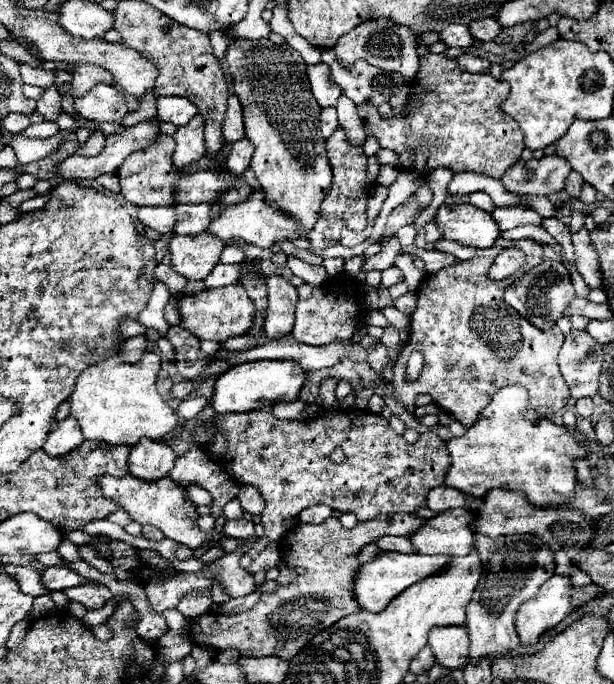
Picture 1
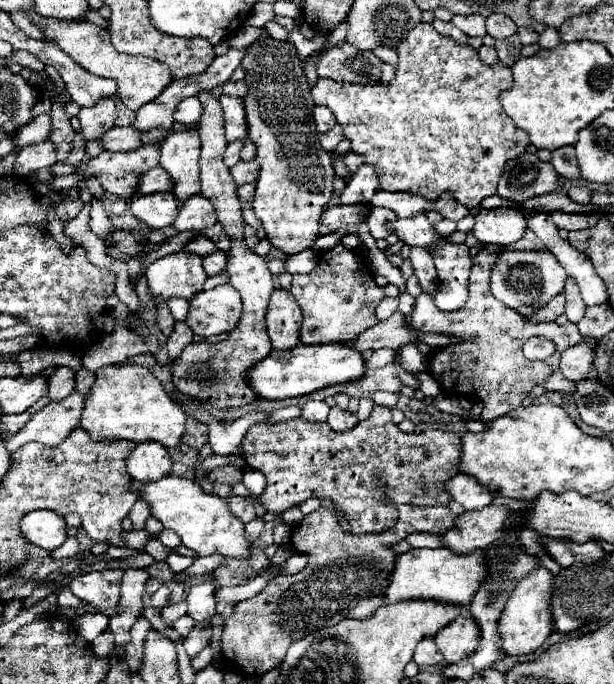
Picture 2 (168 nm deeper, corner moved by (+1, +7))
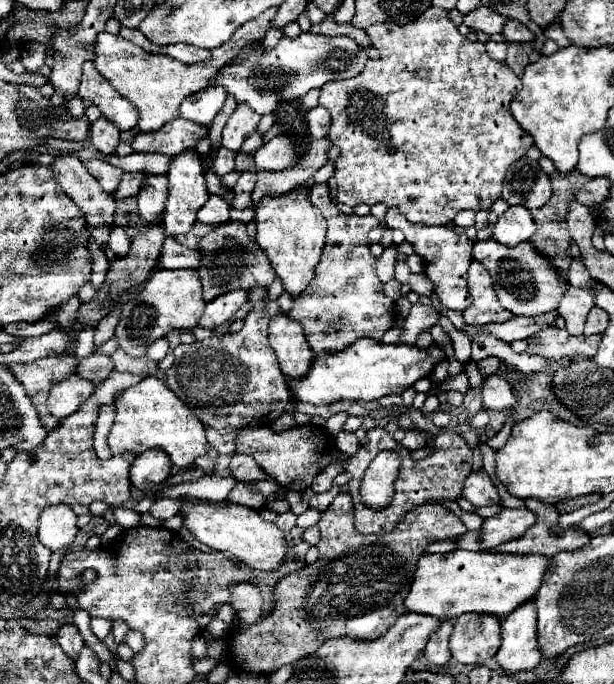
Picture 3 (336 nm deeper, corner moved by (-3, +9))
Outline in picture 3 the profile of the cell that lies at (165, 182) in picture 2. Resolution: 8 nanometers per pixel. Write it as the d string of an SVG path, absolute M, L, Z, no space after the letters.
M124 173L120 189L114 191L114 199L124 199L124 197L136 197L140 189L144 187L148 175L146 173Z

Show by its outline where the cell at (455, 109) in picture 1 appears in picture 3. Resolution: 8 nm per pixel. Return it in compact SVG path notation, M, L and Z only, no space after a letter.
M430 7L426 13L422 13L416 21L412 21L408 25L384 25L382 23L382 25L374 25L374 27L366 29L366 33L372 39L372 47L376 47L380 51L380 59L368 59L364 71L354 79L326 83L322 87L322 95L320 95L320 105L326 107L332 115L332 125L330 125L328 137L334 145L340 147L340 161L336 161L338 203L356 207L360 203L374 205L380 201L380 203L386 203L388 207L392 207L392 205L398 207L406 215L406 219L410 219L414 223L426 223L426 225L446 225L456 217L458 211L464 211L464 209L472 209L474 213L490 209L492 203L500 197L502 179L506 175L506 169L514 161L524 157L532 145L530 135L512 119L512 113L510 113L510 101L522 89L520 77L506 63L490 59L488 53L484 51L482 43L468 41L458 31L458 27L448 19L448 11L438 9L438 7Z

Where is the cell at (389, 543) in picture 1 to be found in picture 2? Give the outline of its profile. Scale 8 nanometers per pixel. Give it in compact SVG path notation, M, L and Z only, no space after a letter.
M412 533L406 537L406 541L412 547L442 547L442 539L438 539L438 535L426 535L426 533Z

